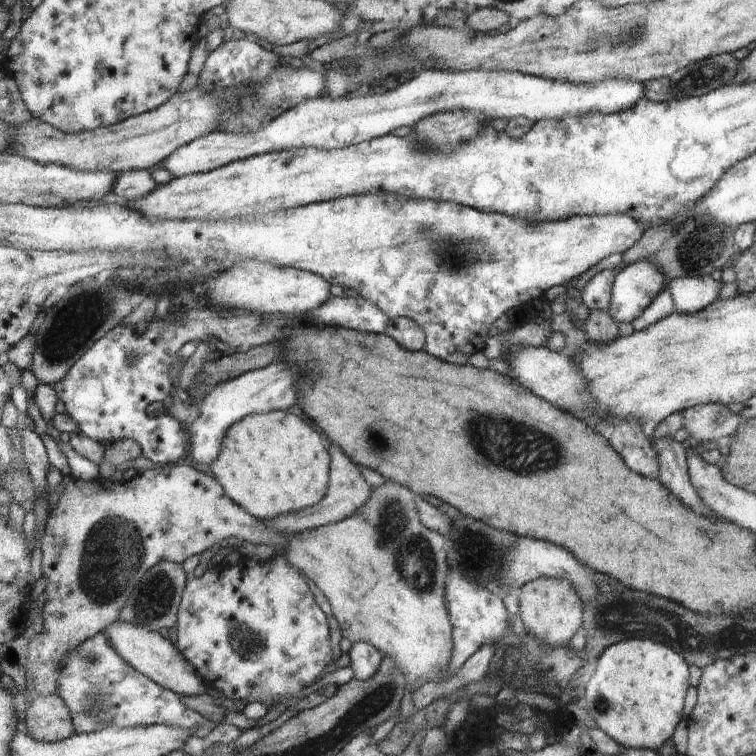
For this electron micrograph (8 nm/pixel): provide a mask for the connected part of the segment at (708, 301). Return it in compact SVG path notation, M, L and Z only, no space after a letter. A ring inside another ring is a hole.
M710 275L680 277L668 284L675 310L682 314L694 314L715 302L720 294L722 282L712 280Z

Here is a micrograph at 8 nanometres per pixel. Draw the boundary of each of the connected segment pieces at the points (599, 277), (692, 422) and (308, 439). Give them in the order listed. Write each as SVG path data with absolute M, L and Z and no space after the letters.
M612 269L604 270L589 276L579 285L581 297L590 311L606 310L609 307L614 277Z
M712 403L712 404L701 404L696 405L695 407L687 408L686 410L683 410L682 412L682 418L683 418L683 427L690 432L690 442L692 444L705 444L713 448L720 448L719 442L722 442L724 438L730 438L730 441L732 440L732 436L736 434L736 428L738 428L738 424L740 424L740 414L734 413L730 410L730 408L727 405L718 404L718 403Z
M280 410L249 414L234 421L223 432L219 451L209 465L215 479L237 505L247 509L257 519L270 520L278 514L296 512L319 503L326 495L329 484L328 464L331 464L331 458L322 444L322 436L312 426L304 424L296 414Z

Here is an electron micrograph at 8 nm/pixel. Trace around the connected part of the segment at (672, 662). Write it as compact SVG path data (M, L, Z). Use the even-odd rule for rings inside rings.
M628 639L611 644L602 651L594 675L586 680L585 708L602 732L626 749L650 749L656 751L681 722L684 696L688 690L688 664L669 646L653 640Z

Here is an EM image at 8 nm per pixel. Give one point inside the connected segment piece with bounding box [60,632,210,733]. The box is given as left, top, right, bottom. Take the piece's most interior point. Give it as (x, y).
(95, 671)

